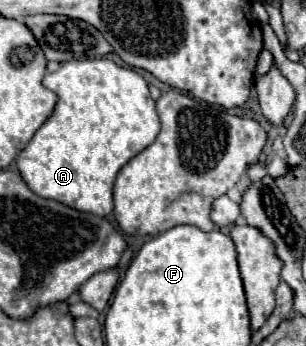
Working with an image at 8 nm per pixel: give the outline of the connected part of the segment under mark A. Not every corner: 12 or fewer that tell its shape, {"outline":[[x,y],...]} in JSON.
{"outline":[[110,59],[44,77],[52,117],[18,155],[28,187],[108,217],[154,143],[148,83]]}

